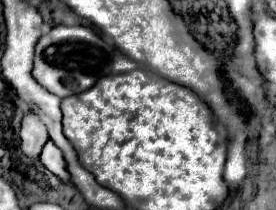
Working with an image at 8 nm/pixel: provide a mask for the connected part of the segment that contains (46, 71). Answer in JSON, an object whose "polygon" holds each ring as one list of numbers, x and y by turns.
{"polygon":[[58,25,50,33,42,35,36,43,36,57,34,57,34,69,32,77,50,93,58,97,68,97,82,93,84,89,92,87,100,77,110,73,114,47,110,47,106,41,102,41,90,27,74,25]]}

